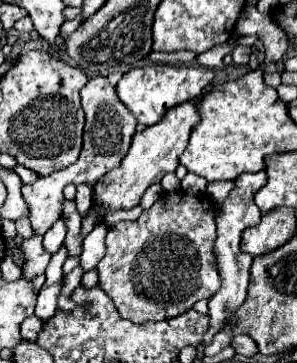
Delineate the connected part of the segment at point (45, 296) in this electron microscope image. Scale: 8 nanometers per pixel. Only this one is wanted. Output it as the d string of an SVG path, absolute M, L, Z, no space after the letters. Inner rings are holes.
M64 280L52 284L52 286L46 286L42 288L42 292L38 294L38 300L36 300L36 316L40 320L46 320L50 316L54 316L56 312L56 302L58 302L58 294L60 294L60 288L62 288Z

